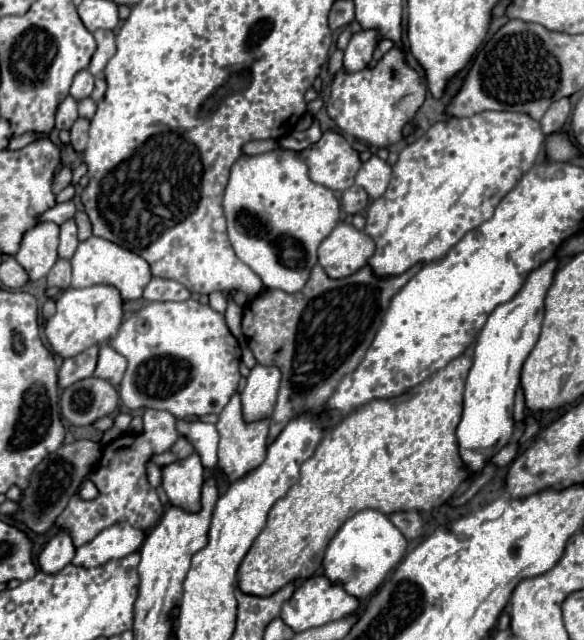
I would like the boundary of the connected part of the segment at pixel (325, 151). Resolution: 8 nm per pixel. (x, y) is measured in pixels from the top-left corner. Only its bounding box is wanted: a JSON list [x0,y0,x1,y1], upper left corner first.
[300,131,362,191]

